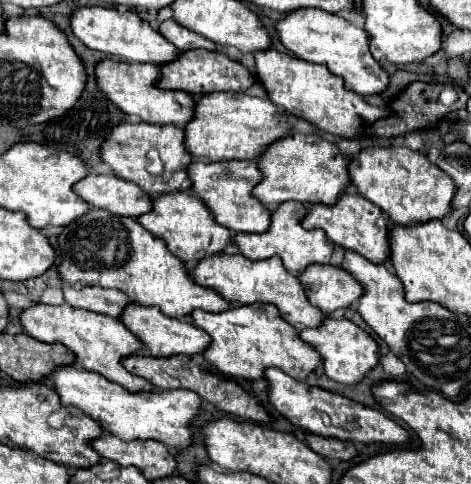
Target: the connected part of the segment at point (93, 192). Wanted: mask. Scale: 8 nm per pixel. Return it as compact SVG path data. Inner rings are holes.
M90 173L74 185L74 191L84 197L88 205L126 217L138 217L150 209L150 197L146 191L114 175Z

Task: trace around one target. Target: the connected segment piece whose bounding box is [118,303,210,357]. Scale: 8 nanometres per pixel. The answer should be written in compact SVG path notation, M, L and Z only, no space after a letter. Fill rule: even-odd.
M128 303L128 307L122 311L122 315L118 319L140 339L140 343L150 351L148 355L152 355L152 357L196 355L196 353L202 353L202 349L206 349L208 341L210 341L210 337L204 331L200 331L196 325L192 325L190 321L172 319L172 317L164 315L158 307Z

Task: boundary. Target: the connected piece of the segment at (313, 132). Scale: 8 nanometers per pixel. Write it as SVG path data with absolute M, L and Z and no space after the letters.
M288 113L285 114L289 116L289 121L293 124L292 133L291 135L286 135L286 137L282 137L282 139L278 139L278 141L274 141L274 143L270 143L270 145L266 145L266 149L264 149L264 151L262 151L262 153L260 153L258 157L256 157L256 167L258 167L258 171L262 173L262 179L260 179L260 181L258 181L256 185L254 185L254 189L252 189L252 195L254 195L254 197L256 197L256 199L258 199L258 201L260 201L260 203L262 203L264 207L266 207L266 209L274 209L274 207L276 207L278 203L282 203L282 201L290 201L290 199L294 199L294 201L300 201L300 203L328 203L328 205L330 205L330 203L336 203L336 199L338 199L340 191L344 193L344 191L346 191L346 187L348 187L348 183L350 183L350 177L348 177L348 169L346 169L346 167L348 167L348 163L350 163L350 157L344 157L344 155L340 153L338 145L336 145L336 143L334 143L332 139L330 139L330 135L326 135L326 133L319 133L318 130L312 124L308 123L307 121L304 121L304 119L300 119L298 117L292 117L292 115L288 115Z

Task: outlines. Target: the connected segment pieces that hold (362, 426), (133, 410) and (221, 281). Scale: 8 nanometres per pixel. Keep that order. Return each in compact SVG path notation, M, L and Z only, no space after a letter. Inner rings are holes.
M264 369L264 377L268 381L268 399L272 407L296 427L302 427L316 435L350 439L358 443L406 443L408 441L406 429L402 429L398 423L394 423L392 419L388 419L376 409L364 407L344 395L330 393L316 385L296 381L280 369Z
M60 365L46 377L56 393L60 395L62 405L72 405L94 419L106 433L112 433L120 439L156 439L164 445L178 449L192 443L192 425L194 415L200 409L200 397L186 389L152 389L130 393L120 383L108 381L98 373L80 369L76 365Z
M216 253L210 257L204 257L202 261L196 261L194 267L186 267L188 275L200 283L202 287L214 289L218 295L222 295L230 305L248 305L248 303L272 303L278 307L284 321L288 321L296 329L316 327L324 319L324 315L312 307L306 299L304 287L300 281L282 269L280 257L268 257L262 261L250 261L240 253Z

